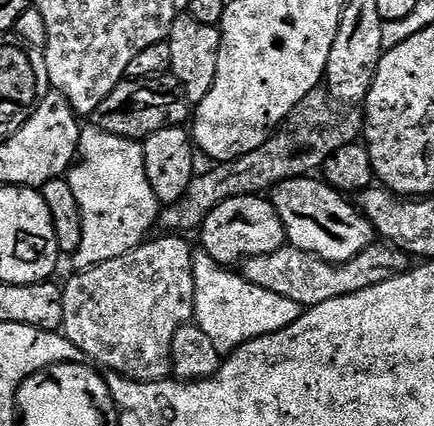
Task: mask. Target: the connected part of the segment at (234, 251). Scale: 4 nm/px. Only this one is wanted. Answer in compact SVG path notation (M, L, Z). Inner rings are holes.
M264 196L231 198L206 216L204 225L198 231L202 249L225 268L235 267L250 256L262 256L282 248L286 244L286 235L282 220L276 215L271 201Z

